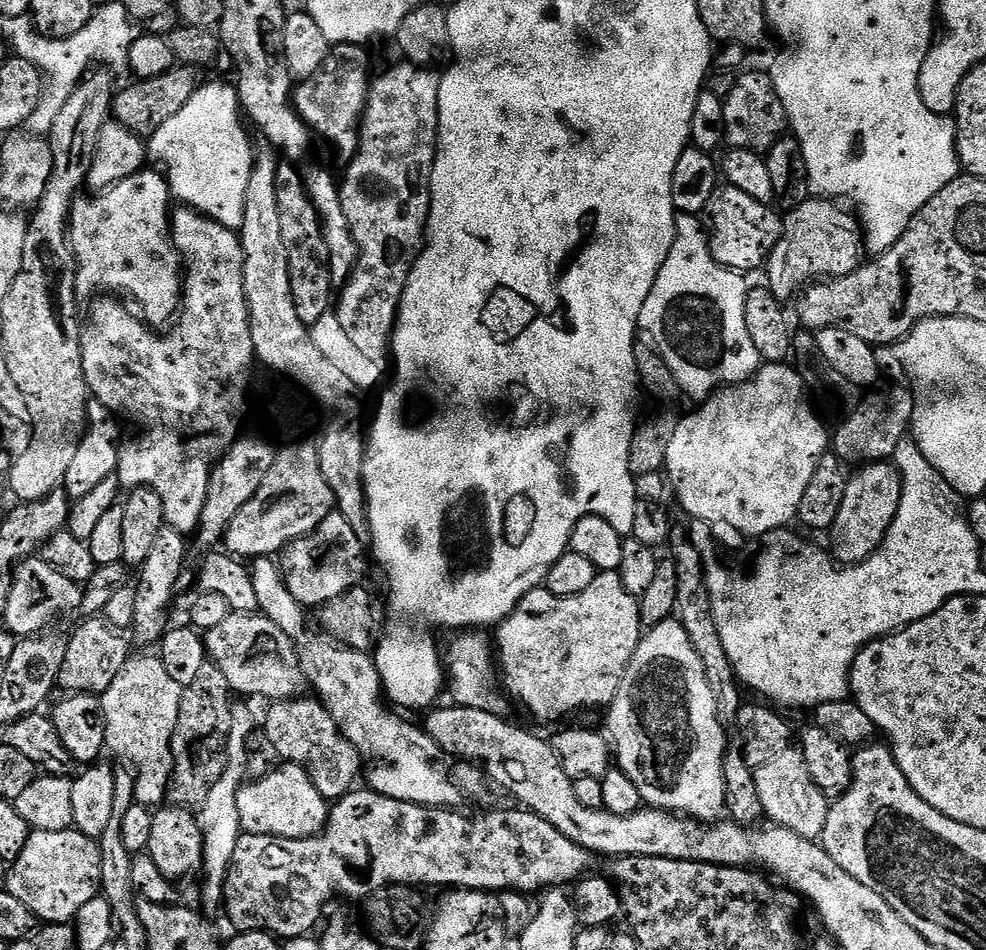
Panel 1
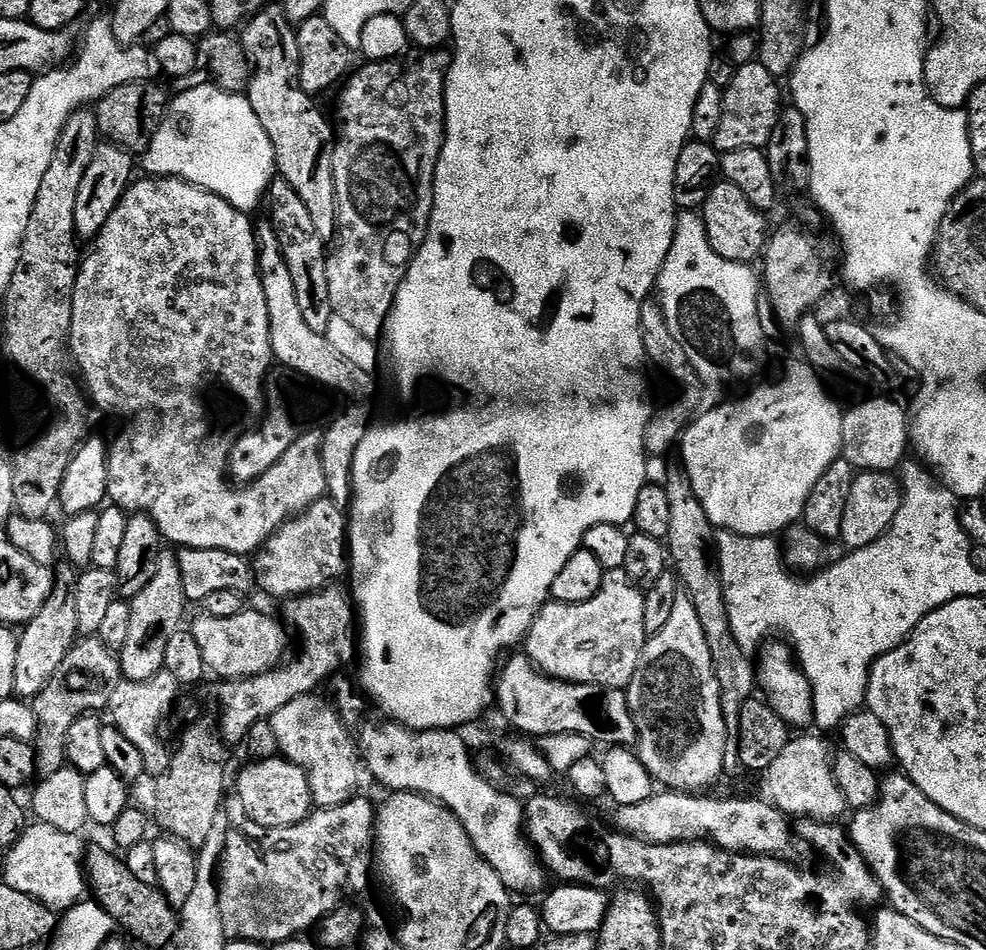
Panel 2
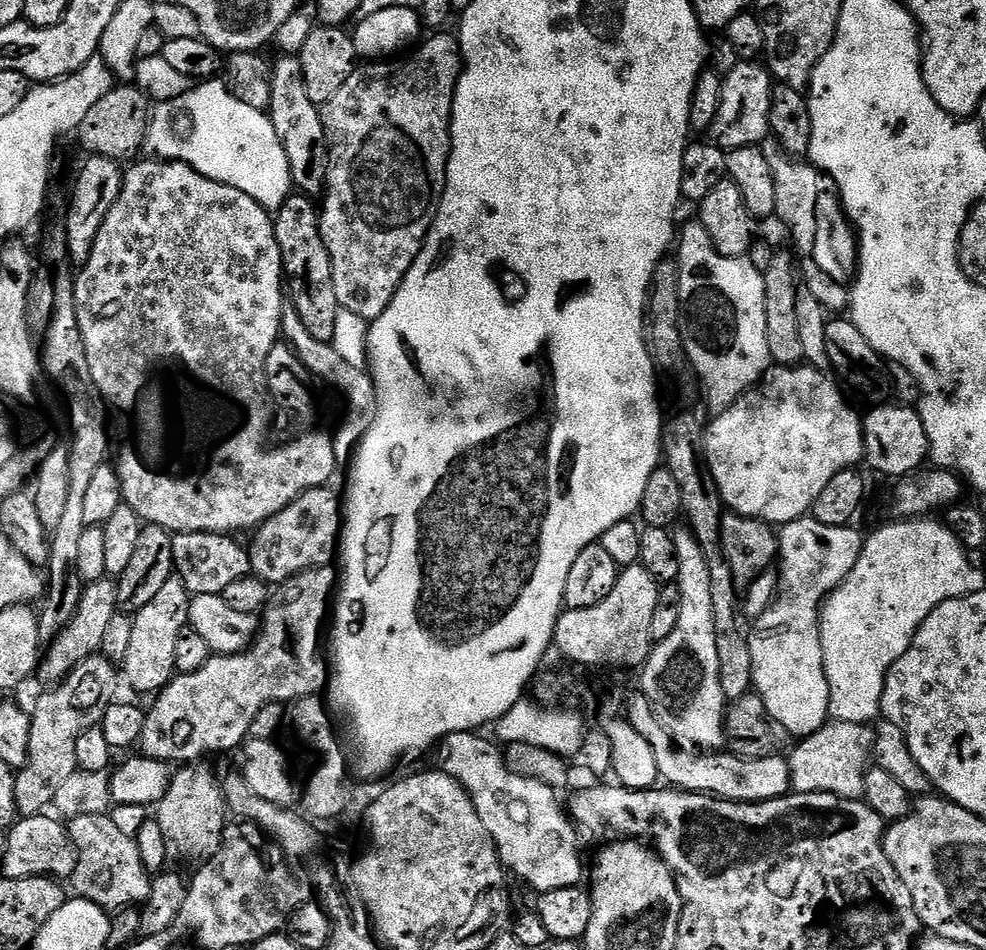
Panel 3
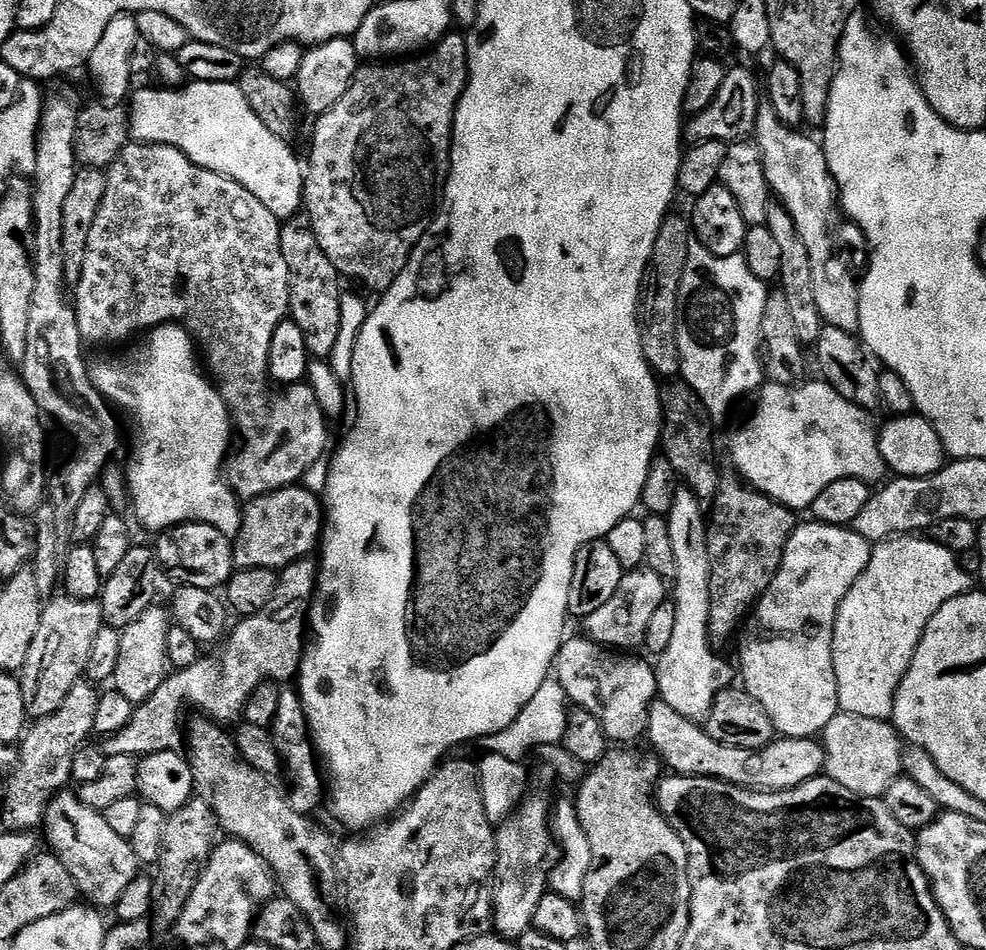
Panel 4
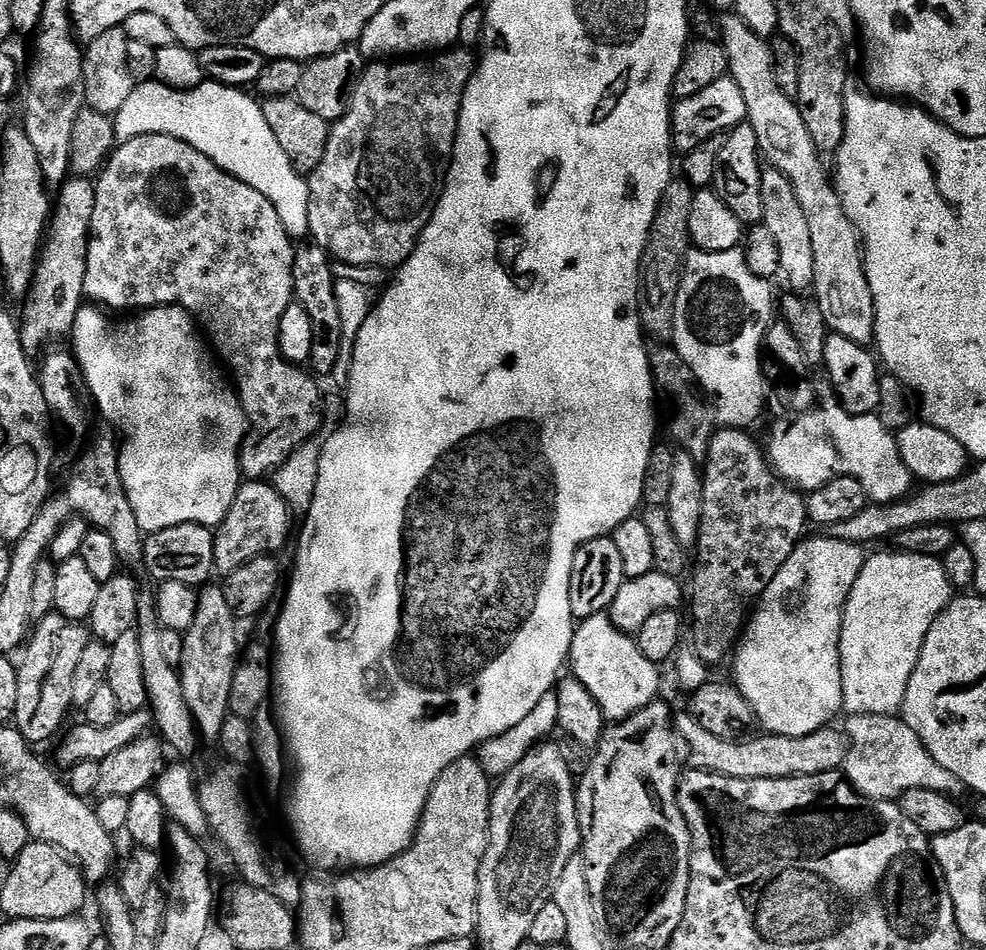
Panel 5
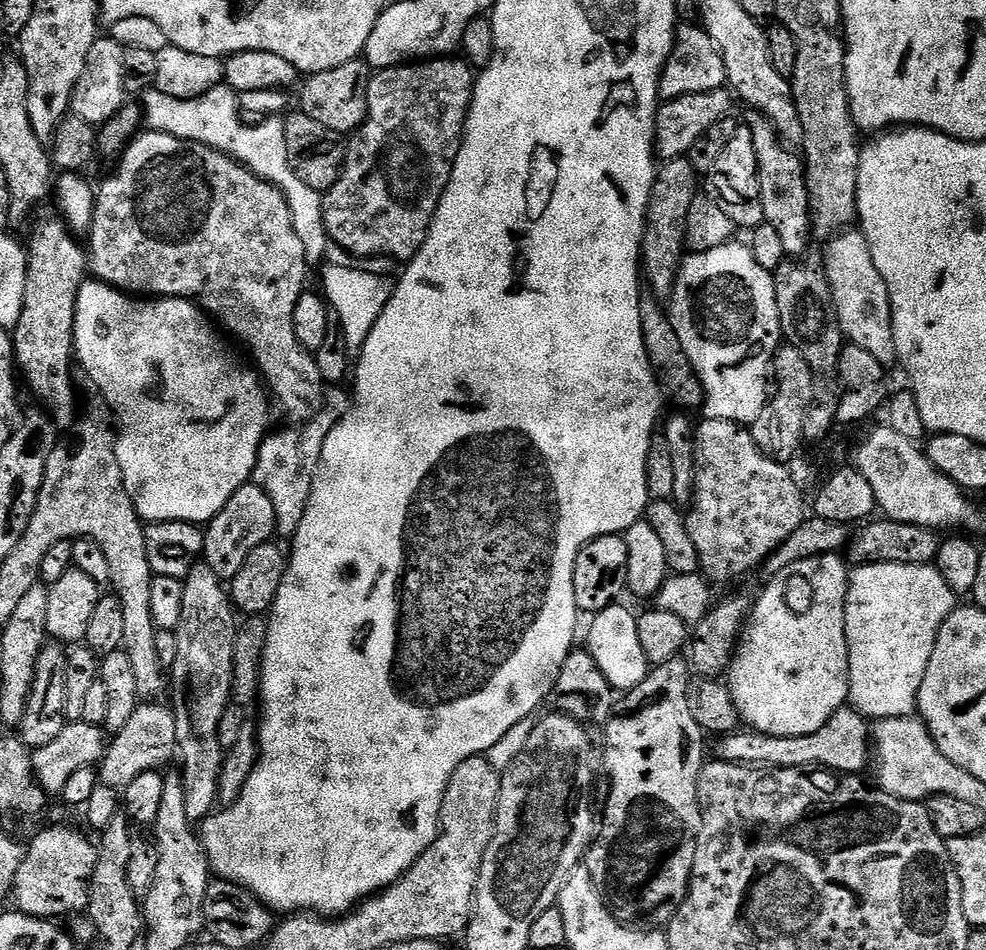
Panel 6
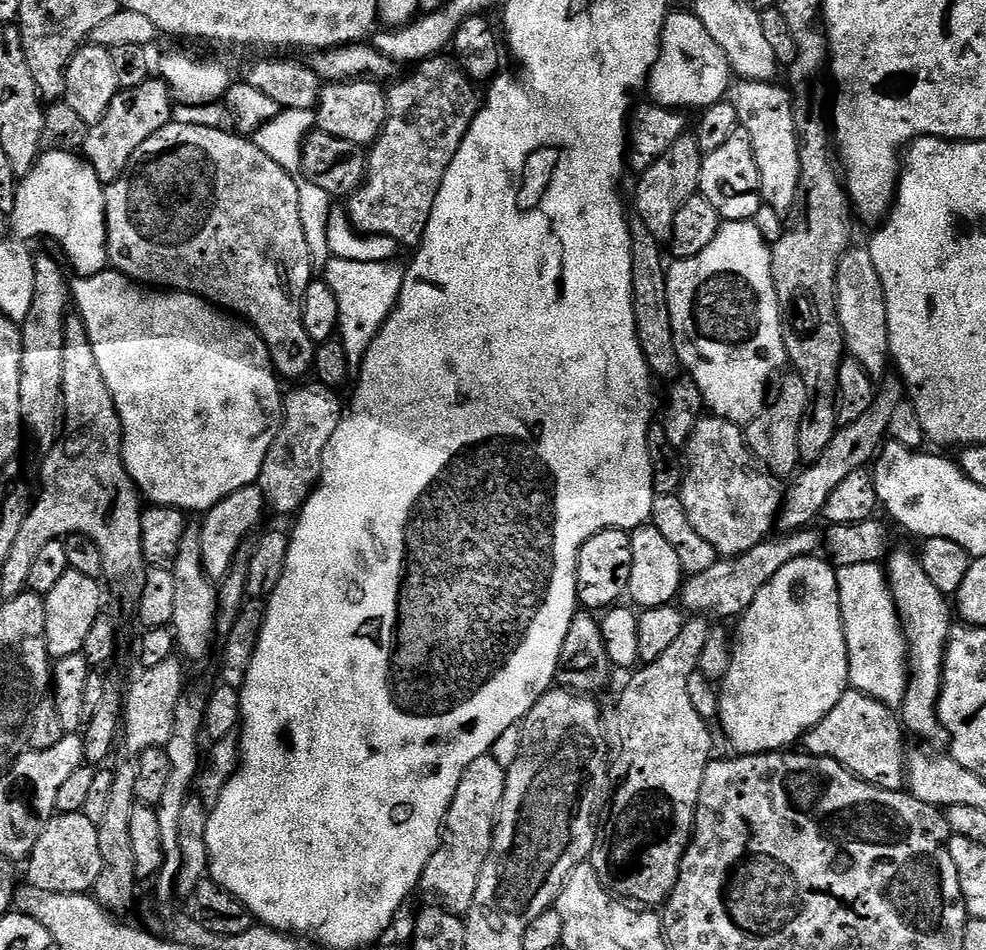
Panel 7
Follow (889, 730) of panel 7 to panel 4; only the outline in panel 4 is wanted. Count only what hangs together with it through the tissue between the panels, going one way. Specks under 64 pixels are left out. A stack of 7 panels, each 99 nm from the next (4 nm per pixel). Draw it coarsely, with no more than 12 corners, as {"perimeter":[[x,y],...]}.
{"perimeter":[[656,699],[647,739],[673,773],[781,792],[821,775],[816,738],[714,742]]}

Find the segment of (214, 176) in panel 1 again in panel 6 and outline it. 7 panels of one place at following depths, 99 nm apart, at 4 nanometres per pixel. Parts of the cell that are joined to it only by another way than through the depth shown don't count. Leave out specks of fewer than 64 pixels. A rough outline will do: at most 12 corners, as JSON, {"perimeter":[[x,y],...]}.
{"perimeter":[[142,96],[165,132],[217,148],[284,194],[309,265],[325,259],[321,193],[298,182],[284,121],[243,124],[238,96]]}

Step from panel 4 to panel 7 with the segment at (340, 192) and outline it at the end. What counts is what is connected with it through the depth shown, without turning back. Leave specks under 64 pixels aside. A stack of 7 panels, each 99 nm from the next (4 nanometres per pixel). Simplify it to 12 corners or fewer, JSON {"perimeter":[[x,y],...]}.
{"perimeter":[[451,55],[387,85],[346,200],[357,232],[419,248],[478,111]]}

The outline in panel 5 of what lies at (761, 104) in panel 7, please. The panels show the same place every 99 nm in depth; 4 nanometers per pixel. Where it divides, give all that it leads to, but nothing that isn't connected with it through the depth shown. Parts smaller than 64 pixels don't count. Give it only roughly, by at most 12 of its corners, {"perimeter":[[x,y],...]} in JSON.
{"perimeter":[[762,167],[762,224],[796,294],[816,283],[810,222],[782,170]]}

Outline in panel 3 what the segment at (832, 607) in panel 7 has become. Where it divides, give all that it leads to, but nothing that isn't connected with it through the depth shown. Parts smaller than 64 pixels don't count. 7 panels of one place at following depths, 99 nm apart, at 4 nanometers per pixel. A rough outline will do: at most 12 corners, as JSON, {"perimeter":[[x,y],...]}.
{"perimeter":[[778,532],[778,599],[747,633],[752,687],[803,738],[829,723],[820,609],[865,537]]}

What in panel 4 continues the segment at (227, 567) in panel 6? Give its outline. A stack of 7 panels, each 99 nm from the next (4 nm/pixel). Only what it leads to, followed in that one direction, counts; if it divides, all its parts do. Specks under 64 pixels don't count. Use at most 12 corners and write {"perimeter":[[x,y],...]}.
{"perimeter":[[303,486],[249,500],[237,569],[282,570],[317,551],[321,497]]}

